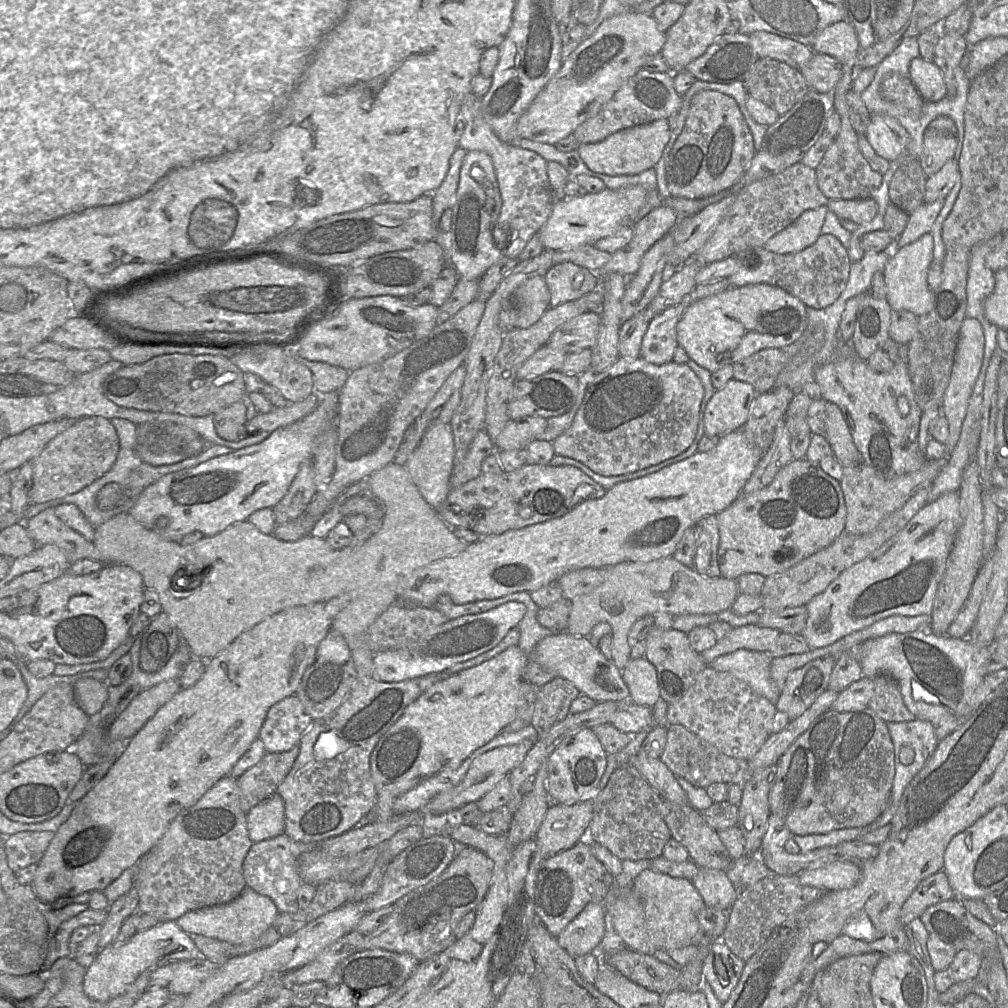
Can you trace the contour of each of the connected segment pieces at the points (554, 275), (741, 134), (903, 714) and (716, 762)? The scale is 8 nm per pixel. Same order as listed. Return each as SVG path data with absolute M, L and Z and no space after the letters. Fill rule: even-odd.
M572 262L553 265L544 278L550 292L550 307L577 300L597 285L597 273Z
M715 90L697 92L682 133L667 157L665 175L671 197L700 199L731 190L755 152L751 131L734 98Z
M881 674L874 677L873 680L874 691L868 702L868 708L872 709L886 723L917 719L906 707L895 679Z
M674 724L668 728L667 742L660 760L675 775L686 779L695 787L707 788L712 783L742 785L750 778L747 760L721 753L715 746L706 742L686 727Z

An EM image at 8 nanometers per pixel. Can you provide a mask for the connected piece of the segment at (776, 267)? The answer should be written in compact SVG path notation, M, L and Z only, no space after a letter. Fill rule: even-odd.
M821 234L814 244L796 253L778 254L752 247L733 256L736 268L727 278L730 287L758 283L777 286L814 309L823 309L837 299L846 286L851 264L847 250L832 234Z

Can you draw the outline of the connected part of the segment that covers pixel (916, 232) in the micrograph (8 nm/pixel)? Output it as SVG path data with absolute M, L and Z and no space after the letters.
M938 199L932 203L923 202L910 213L907 226L899 238L895 240L894 248L904 247L922 235L930 233L943 204L944 199Z

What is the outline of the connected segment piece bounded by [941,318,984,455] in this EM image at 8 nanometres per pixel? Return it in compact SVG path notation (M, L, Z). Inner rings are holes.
M965 318L960 328L949 384L941 403L941 413L946 417L949 426L949 436L944 444L946 455L949 455L958 443L963 421L967 413L968 402L982 366L983 355L984 334L982 326L977 319Z

